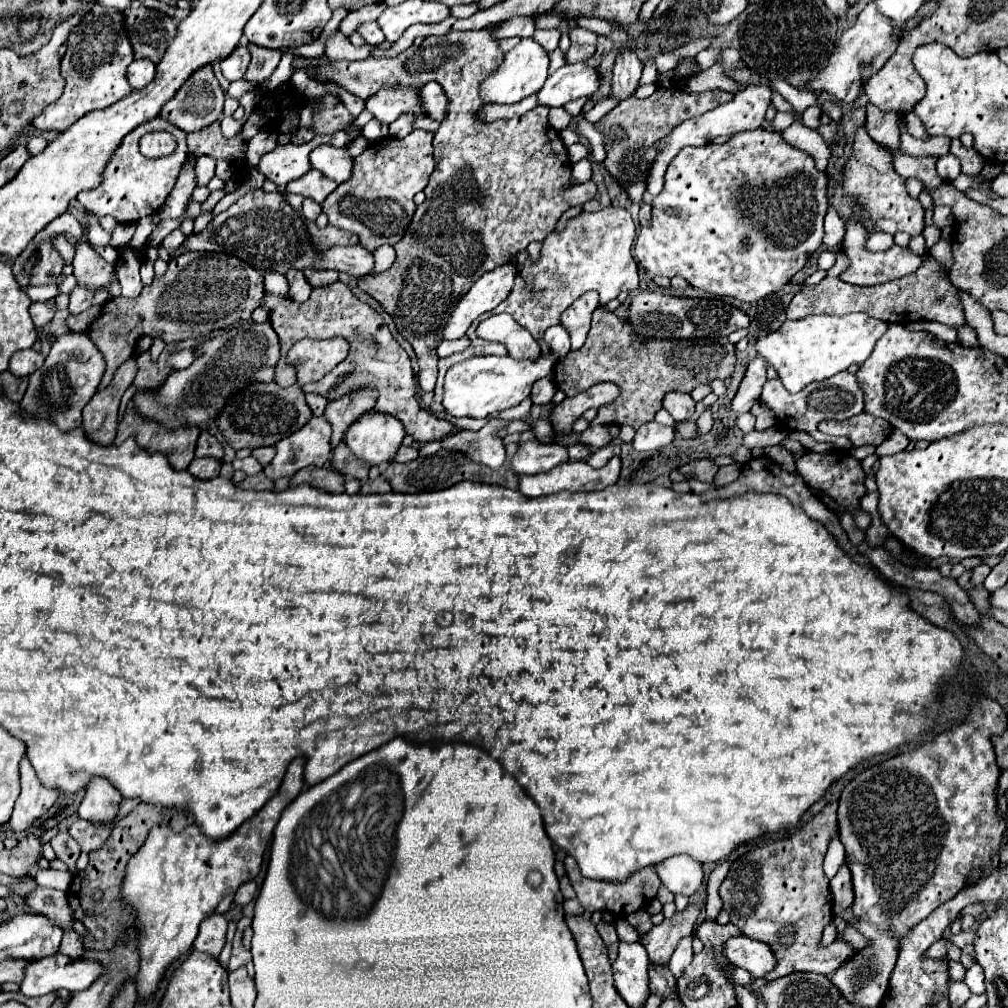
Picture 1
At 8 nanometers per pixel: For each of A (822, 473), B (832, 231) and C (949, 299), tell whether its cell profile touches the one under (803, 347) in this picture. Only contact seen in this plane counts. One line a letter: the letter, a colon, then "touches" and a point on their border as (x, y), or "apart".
A: apart
B: apart
C: touches (840, 315)

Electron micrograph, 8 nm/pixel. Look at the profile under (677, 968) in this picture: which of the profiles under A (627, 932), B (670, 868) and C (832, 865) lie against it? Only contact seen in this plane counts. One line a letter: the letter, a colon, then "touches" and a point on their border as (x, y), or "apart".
A: apart
B: apart
C: apart

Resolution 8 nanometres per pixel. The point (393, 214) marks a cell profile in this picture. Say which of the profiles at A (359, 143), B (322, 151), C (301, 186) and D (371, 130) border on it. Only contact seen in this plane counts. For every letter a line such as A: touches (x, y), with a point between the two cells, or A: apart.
A: touches (362, 151)
B: touches (350, 173)
C: touches (328, 193)
D: touches (380, 139)

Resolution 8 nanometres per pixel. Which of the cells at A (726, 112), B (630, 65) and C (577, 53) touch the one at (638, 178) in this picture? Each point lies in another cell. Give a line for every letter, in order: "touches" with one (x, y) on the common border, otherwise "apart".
A: touches (677, 126)
B: touches (627, 98)
C: apart

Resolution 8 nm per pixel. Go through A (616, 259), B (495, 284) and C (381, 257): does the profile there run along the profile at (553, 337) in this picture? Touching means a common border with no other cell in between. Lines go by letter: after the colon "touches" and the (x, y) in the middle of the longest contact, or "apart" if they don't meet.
A: touches (548, 327)
B: apart
C: apart

